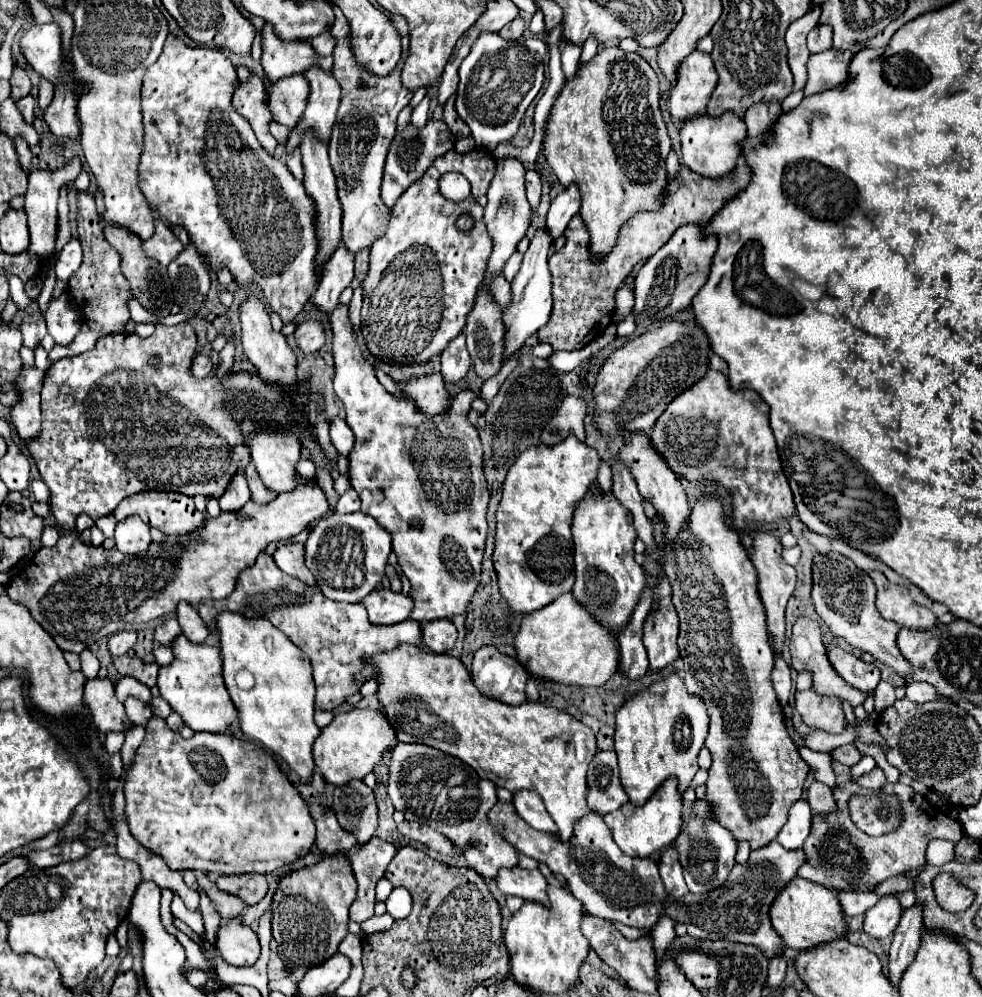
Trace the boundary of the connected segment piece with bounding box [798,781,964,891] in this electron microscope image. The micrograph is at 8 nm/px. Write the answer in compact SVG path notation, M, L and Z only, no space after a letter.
M852 781L844 783L842 787L834 789L834 797L838 803L838 811L820 817L814 815L812 821L812 833L808 841L804 843L804 853L808 853L808 865L800 869L800 877L820 883L828 889L840 891L840 889L860 889L860 891L872 891L878 883L886 881L892 875L900 875L908 869L920 869L926 865L926 845L932 839L948 839L952 843L958 843L964 837L962 825L934 809L930 809L928 801L912 791L910 785L899 782L887 783L882 789L883 794L894 794L898 797L900 811L902 811L902 823L886 835L870 837L864 831L860 831L854 821L850 819L848 801L854 793L868 793L860 785L854 785Z

